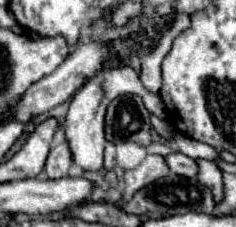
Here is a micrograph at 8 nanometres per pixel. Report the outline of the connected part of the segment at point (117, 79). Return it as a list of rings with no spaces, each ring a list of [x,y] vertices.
[[[119,66],[119,68],[105,68],[99,72],[99,76],[93,76],[87,80],[87,84],[73,96],[69,112],[65,116],[65,140],[71,150],[71,160],[83,170],[101,170],[103,168],[103,148],[105,148],[105,132],[103,132],[103,116],[107,110],[107,104],[121,94],[137,94],[143,98],[145,108],[155,114],[157,118],[165,118],[165,108],[159,98],[159,94],[149,92],[141,80],[139,74],[129,68],[129,66]]]

